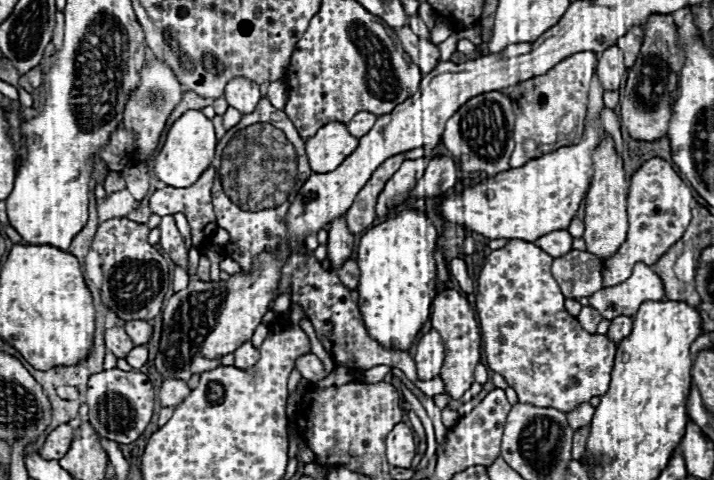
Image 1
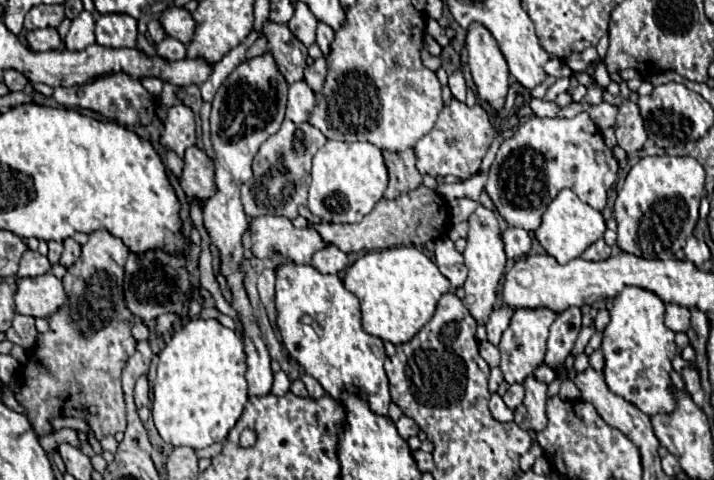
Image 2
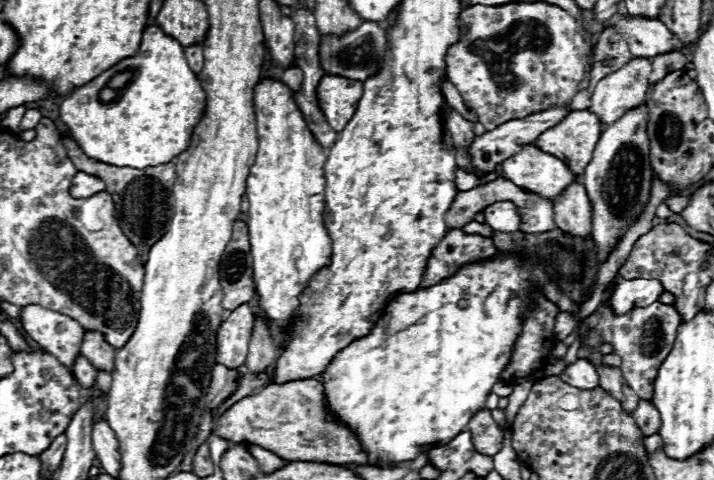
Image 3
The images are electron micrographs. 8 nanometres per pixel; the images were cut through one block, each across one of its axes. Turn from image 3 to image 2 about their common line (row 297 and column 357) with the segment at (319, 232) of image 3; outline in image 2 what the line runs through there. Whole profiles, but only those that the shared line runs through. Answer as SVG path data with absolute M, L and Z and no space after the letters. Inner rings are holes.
M406 246L382 250L382 252L368 252L368 254L360 256L352 266L348 266L344 270L342 282L360 300L362 328L372 336L378 336L382 340L392 342L394 346L408 342L432 318L440 296L450 290L448 278L444 278L440 274L438 266L426 254L416 250L416 248L406 248Z

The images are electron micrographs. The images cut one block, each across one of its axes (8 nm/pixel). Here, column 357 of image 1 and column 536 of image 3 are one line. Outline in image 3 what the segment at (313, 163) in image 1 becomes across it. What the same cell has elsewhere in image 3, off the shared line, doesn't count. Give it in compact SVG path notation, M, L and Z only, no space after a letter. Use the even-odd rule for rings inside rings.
M572 110L560 124L542 132L534 146L566 162L574 174L582 174L600 138L600 120L588 110Z

